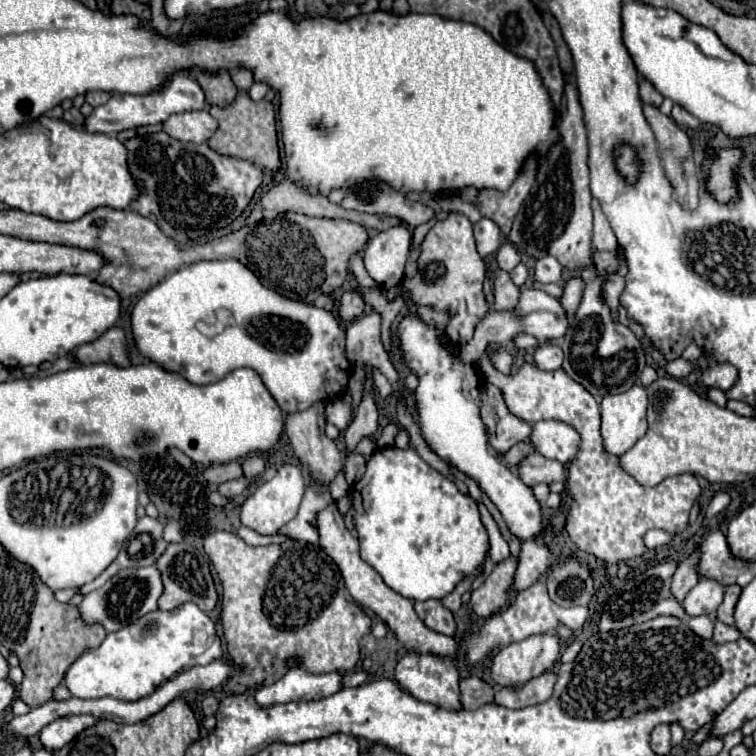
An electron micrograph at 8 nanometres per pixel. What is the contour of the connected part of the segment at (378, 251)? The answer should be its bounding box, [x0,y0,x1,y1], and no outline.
[364,226,412,290]

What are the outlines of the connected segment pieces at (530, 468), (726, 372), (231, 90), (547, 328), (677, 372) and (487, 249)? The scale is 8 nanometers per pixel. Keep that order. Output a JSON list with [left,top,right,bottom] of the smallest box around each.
[[518,452,566,486],[700,364,736,390],[188,68,238,108],[458,288,568,364],[666,358,694,380],[474,218,500,258]]

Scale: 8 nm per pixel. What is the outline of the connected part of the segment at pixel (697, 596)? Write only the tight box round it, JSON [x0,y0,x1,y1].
[682,578,724,618]

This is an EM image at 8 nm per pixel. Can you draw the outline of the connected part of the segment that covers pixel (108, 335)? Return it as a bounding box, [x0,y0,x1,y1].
[72,326,130,366]

